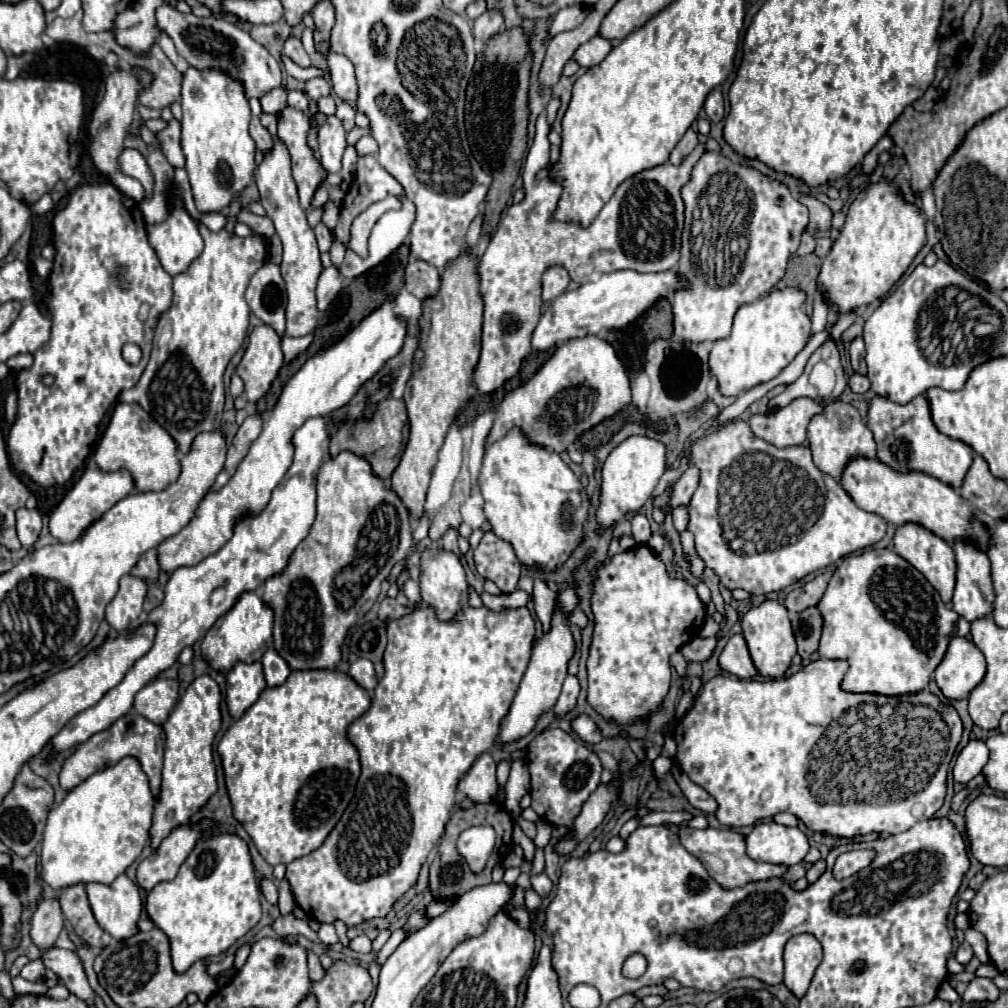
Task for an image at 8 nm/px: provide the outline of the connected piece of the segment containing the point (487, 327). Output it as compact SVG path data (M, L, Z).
M538 115L536 119L536 135L534 143L526 155L524 163L524 193L526 197L520 203L514 203L506 209L502 215L496 233L490 239L490 245L482 259L478 261L478 279L480 279L480 295L484 301L484 325L482 325L482 351L480 361L474 371L474 385L482 393L492 393L494 389L502 387L504 381L512 379L522 365L522 359L532 351L530 337L538 325L540 311L542 311L542 275L550 267L564 267L572 281L576 283L588 283L596 281L602 273L612 273L620 269L632 269L640 273L658 273L674 269L680 261L680 243L682 243L682 229L684 229L684 201L682 201L682 187L690 181L692 167L696 161L704 155L706 147L704 143L698 143L698 147L680 163L680 165L658 165L652 169L646 169L630 179L626 179L614 193L614 197L604 205L596 221L582 229L574 223L558 223L552 221L552 213L556 209L558 197L562 187L554 183L552 179L536 181L534 175L544 167L544 163L550 161L550 141L548 141L550 125L546 121L546 115Z

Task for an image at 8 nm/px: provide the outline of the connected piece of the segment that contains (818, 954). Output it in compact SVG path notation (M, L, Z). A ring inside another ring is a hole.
M794 935L784 949L784 985L802 999L822 963L822 947L814 935Z

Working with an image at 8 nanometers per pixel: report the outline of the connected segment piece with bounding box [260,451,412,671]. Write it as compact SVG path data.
M346 451L336 459L328 459L318 473L318 513L308 537L292 553L286 571L266 581L260 591L262 601L274 611L274 649L292 671L338 667L348 629L370 611L384 579L394 563L408 555L410 547L410 515L396 493L372 473L370 463Z

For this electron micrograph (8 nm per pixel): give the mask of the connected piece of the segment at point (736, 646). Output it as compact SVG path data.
M734 635L728 639L724 651L720 653L718 665L722 671L728 671L730 675L736 675L738 679L752 679L758 673L748 655L748 647L742 635Z

